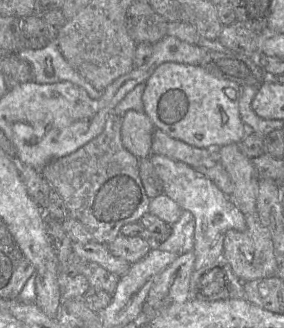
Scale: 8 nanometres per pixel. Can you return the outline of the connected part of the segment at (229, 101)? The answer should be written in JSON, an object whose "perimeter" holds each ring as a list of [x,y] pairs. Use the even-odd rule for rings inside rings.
{"perimeter":[[[162,63],[145,85],[142,96],[144,112],[155,128],[172,138],[197,148],[218,149],[239,144],[248,133],[239,113],[241,86],[215,77],[200,65]]]}

